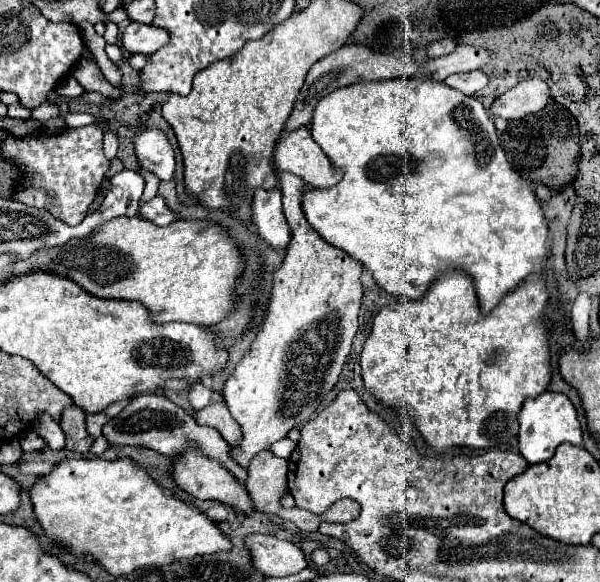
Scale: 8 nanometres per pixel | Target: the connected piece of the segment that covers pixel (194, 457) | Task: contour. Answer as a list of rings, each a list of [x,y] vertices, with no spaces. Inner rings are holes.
[[[188,450],[184,456],[180,456],[176,462],[174,462],[174,480],[178,486],[182,486],[188,494],[200,498],[200,500],[220,500],[224,504],[230,504],[234,506],[236,510],[248,514],[252,512],[252,502],[248,500],[248,492],[246,488],[236,482],[236,478],[232,478],[226,468],[222,468],[220,464],[216,464],[214,460],[208,460],[204,458],[198,450]]]

